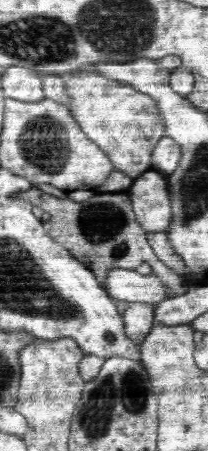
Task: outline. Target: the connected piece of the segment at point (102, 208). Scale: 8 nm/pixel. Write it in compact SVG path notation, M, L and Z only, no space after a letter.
M38 187L30 188L28 201L42 211L50 214L46 222L46 233L54 241L64 246L78 261L81 261L94 275L98 285L109 269L120 268L135 270L141 263L151 265L153 274L159 277L169 291L170 298L188 293L189 287L174 271L154 253L148 244L145 231L135 218L132 202L128 193L102 192L86 201L75 202L68 198L61 199L42 192Z

